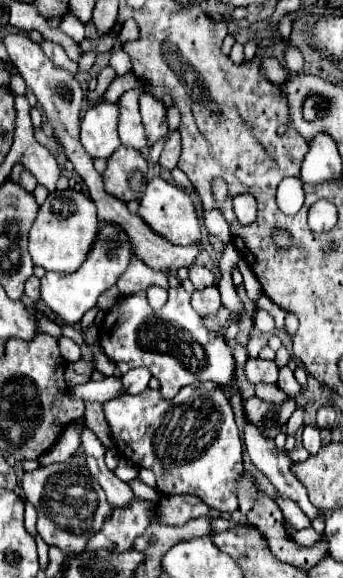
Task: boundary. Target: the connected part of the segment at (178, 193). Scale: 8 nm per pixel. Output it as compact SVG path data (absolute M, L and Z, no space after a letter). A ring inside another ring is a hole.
M155 177L153 181L149 181L147 191L141 197L139 215L145 219L145 223L155 233L163 235L165 239L169 239L175 245L197 245L197 243L203 241L199 217L197 217L197 211L195 211L195 205L193 205L191 197L183 189L179 189L177 185L167 183L161 177Z

